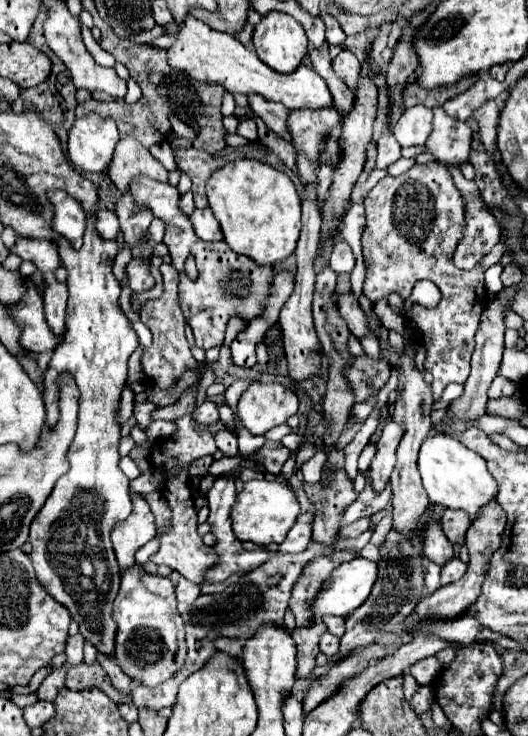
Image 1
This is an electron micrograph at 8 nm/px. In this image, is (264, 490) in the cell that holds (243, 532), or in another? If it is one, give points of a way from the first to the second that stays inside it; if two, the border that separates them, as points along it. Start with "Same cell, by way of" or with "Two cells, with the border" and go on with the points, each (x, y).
Same cell, by way of (249, 522), (256, 496)

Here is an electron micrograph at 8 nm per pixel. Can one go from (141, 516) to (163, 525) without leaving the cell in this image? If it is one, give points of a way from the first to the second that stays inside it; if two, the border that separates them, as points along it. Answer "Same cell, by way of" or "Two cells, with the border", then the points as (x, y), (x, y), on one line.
Two cells, with the border (144, 495), (145, 500), (149, 503), (153, 516), (155, 517), (155, 524), (158, 533)

